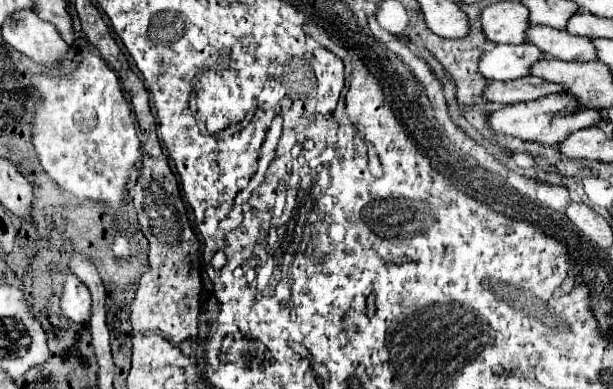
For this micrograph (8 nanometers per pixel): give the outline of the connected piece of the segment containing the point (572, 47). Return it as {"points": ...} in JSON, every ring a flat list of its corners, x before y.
{"points":[[529,26,529,42,539,46,547,56,559,60,587,62,595,60,597,48,591,38,569,34,567,30,557,30,549,26]]}

